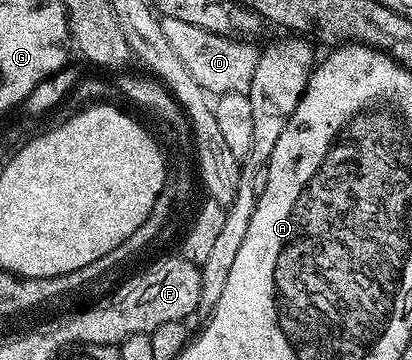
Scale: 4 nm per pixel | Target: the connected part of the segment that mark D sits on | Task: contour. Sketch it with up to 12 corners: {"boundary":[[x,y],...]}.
{"boundary":[[163,17],[161,29],[202,87],[249,95],[251,41]]}

